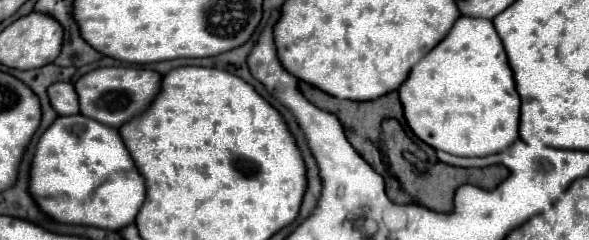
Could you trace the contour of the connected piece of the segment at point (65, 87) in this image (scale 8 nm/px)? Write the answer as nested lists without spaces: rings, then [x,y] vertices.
[[[56,82],[48,88],[48,98],[52,108],[56,110],[58,116],[70,116],[70,114],[78,114],[78,96],[74,90],[74,84],[70,82]]]

